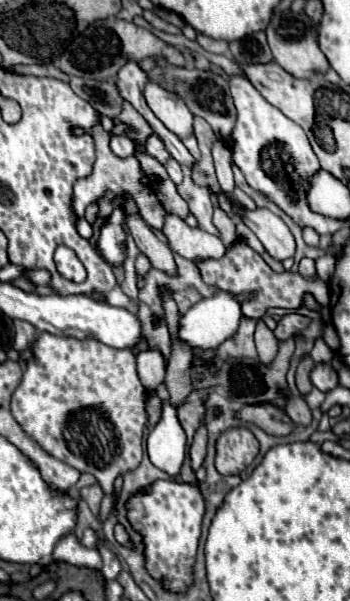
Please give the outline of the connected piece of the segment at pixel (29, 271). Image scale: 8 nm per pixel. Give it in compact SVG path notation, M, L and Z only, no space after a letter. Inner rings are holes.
M27 268L24 276L29 278L36 286L47 283L47 271L45 271L45 269Z

